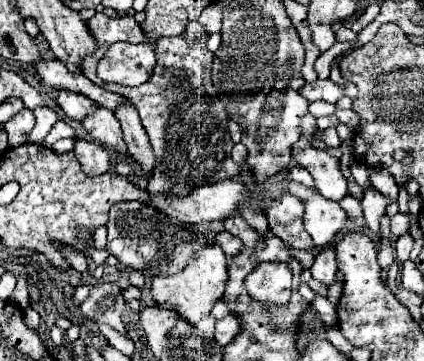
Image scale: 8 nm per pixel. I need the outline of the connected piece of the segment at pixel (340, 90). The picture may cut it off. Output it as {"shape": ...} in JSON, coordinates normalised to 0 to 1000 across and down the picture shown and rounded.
{"shape":[[[748,219],[743,230],[724,230],[715,241],[715,263],[724,280],[771,280],[771,285],[795,285],[804,263],[814,263],[814,235],[785,230],[781,219]]]}

